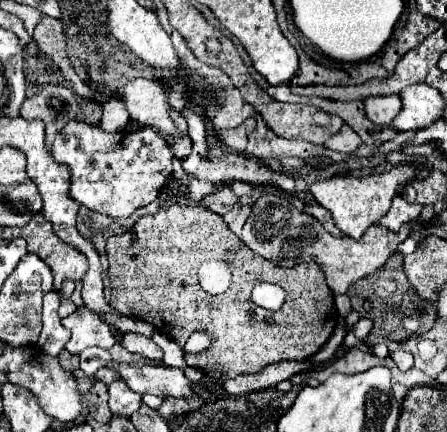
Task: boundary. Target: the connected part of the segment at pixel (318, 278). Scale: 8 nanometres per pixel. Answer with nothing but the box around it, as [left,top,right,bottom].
[107,204,337,382]

